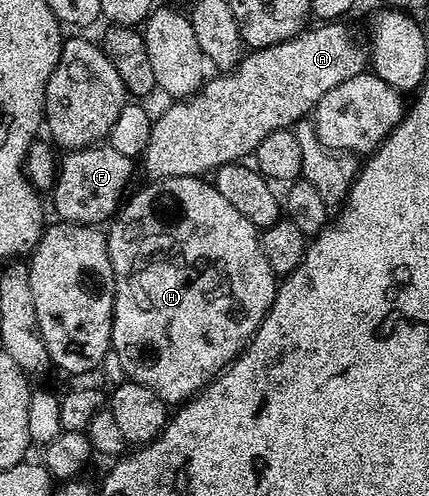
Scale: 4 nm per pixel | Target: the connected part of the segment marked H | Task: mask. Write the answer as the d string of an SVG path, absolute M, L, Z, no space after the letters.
M161 178L147 185L122 203L106 231L115 273L111 350L130 381L153 388L165 403L182 404L211 385L246 350L275 303L277 275L269 268L260 231L210 181Z

